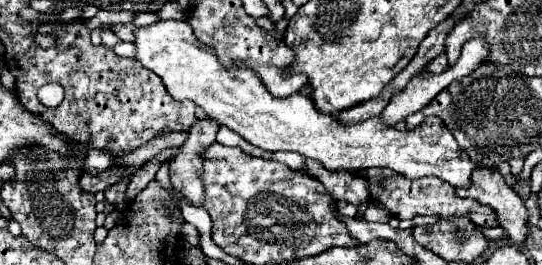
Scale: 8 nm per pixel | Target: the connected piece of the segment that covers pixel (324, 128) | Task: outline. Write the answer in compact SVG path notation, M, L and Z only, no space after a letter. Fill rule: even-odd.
M160 20L156 24L136 28L134 36L136 60L164 80L164 86L174 100L196 102L220 126L230 128L262 150L298 152L322 162L324 168L334 172L384 166L404 174L406 178L438 176L440 180L460 188L468 188L472 172L480 168L480 164L468 158L452 132L436 116L428 116L420 126L404 132L380 126L378 116L354 126L342 126L336 116L316 112L306 94L274 98L268 94L260 78L256 78L256 74L246 66L236 64L234 70L224 68L214 50L194 36L188 22Z

